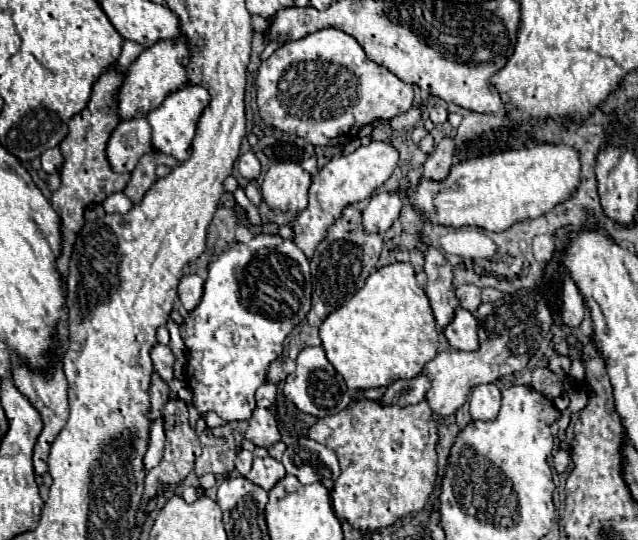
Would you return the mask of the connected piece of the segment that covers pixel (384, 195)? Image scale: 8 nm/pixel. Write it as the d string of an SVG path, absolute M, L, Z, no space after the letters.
M380 192L372 196L368 208L362 212L364 232L370 234L384 234L392 222L398 218L400 208L404 206L398 192Z

